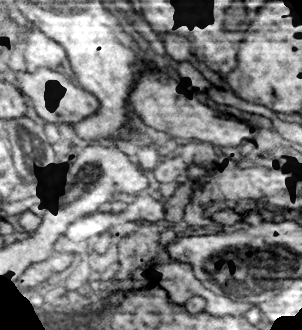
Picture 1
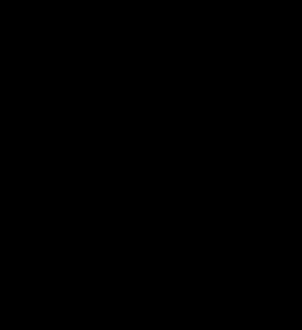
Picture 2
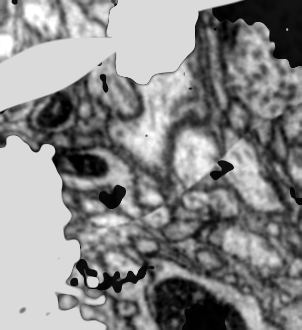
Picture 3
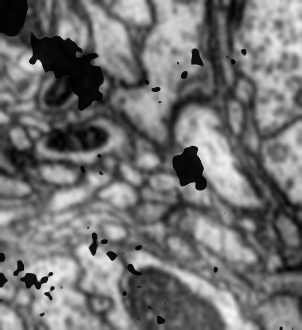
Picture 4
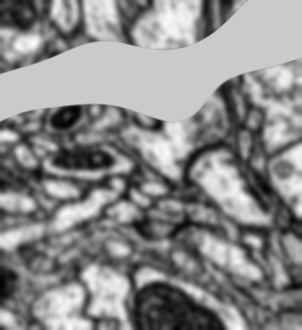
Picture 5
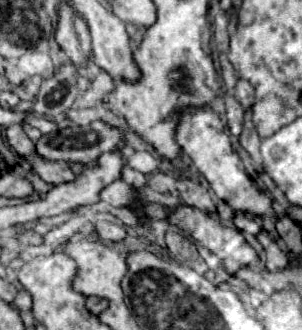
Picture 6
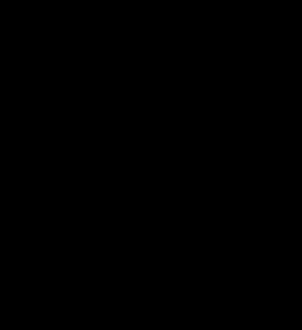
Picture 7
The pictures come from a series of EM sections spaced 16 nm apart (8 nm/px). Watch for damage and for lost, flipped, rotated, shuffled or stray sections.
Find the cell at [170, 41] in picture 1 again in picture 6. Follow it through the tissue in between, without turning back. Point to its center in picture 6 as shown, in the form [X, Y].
[245, 93]

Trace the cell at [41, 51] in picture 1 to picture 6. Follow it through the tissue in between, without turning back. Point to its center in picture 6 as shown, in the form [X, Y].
[136, 8]

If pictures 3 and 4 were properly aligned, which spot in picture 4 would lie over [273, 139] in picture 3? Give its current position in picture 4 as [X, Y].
[246, 130]

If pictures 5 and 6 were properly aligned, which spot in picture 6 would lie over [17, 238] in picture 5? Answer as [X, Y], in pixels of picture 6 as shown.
[9, 216]

